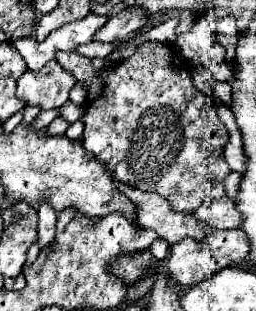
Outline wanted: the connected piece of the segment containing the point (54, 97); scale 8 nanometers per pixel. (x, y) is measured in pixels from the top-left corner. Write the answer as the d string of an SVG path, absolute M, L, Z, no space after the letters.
M49 61L39 73L27 70L23 77L19 77L17 97L27 105L53 109L69 101L69 91L73 85L75 77L57 61Z

